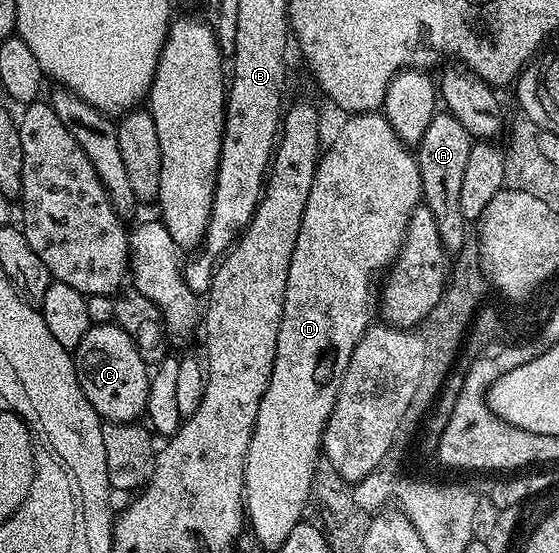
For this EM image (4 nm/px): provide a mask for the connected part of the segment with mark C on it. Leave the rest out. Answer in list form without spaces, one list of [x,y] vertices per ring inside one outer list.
[[[114,322],[92,325],[87,334],[83,334],[83,342],[79,342],[79,346],[72,349],[71,355],[75,374],[79,378],[79,386],[83,394],[87,394],[87,402],[91,402],[93,409],[101,415],[102,421],[128,424],[136,421],[137,415],[140,417],[144,413],[151,372],[139,350],[135,350],[131,338],[127,338],[127,334],[118,324]]]

